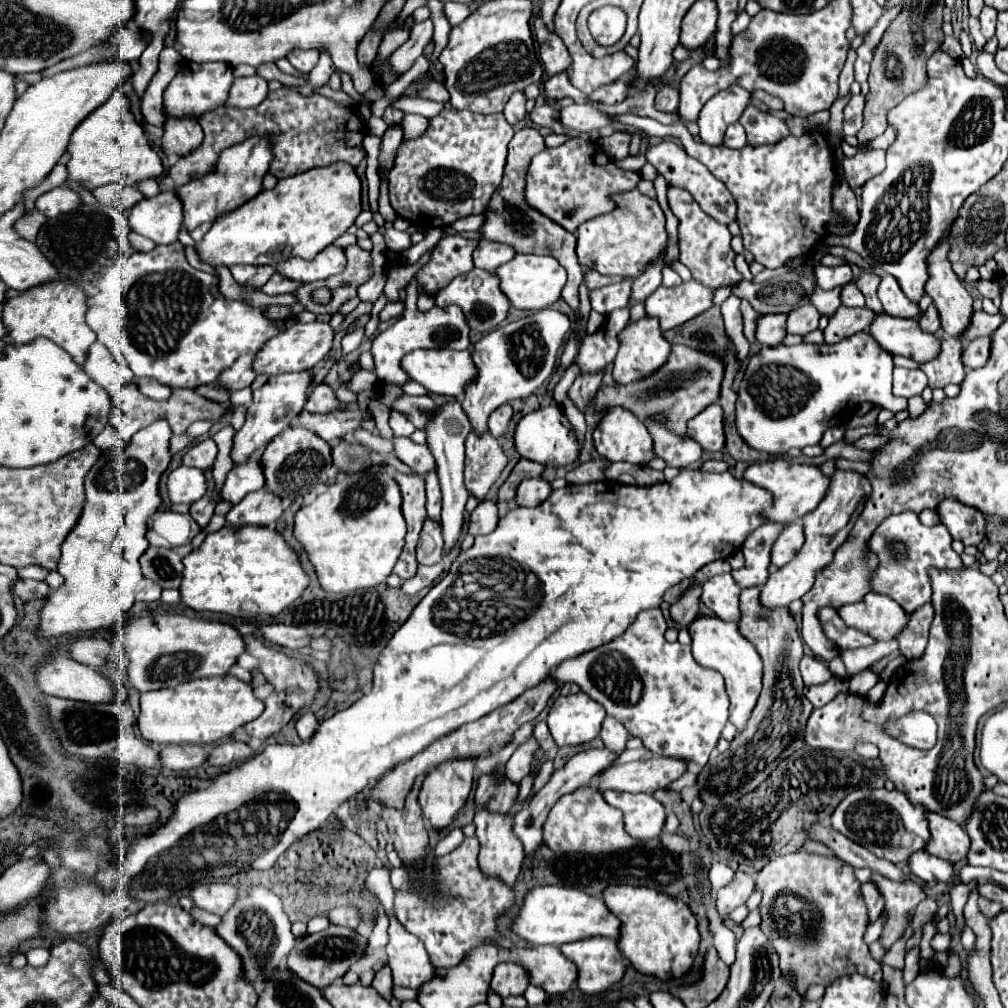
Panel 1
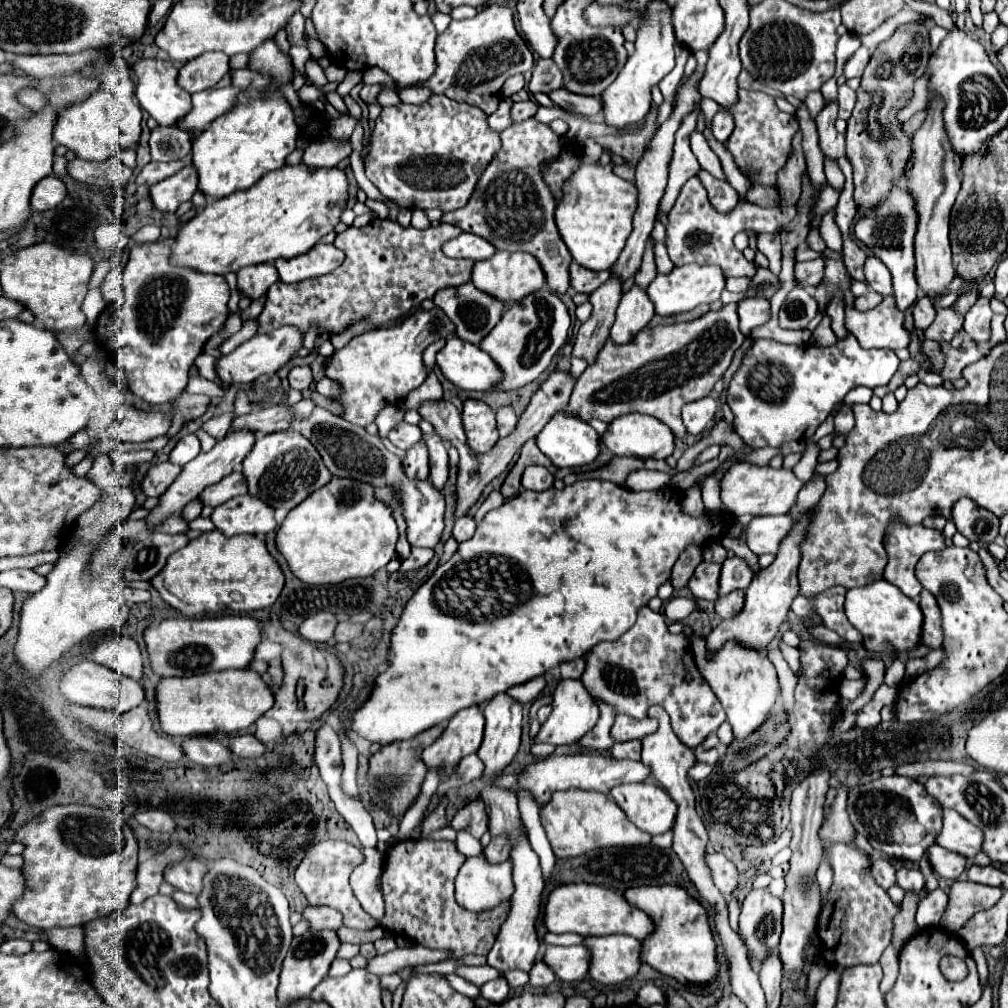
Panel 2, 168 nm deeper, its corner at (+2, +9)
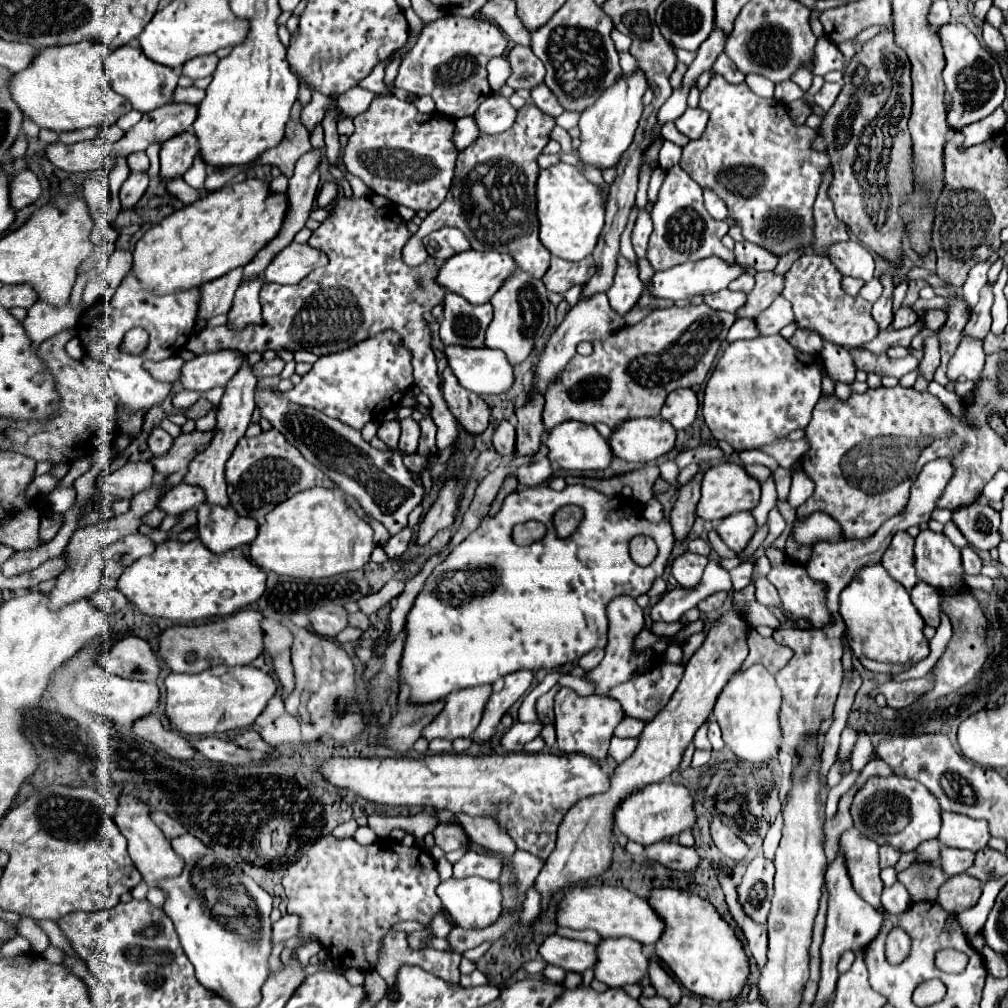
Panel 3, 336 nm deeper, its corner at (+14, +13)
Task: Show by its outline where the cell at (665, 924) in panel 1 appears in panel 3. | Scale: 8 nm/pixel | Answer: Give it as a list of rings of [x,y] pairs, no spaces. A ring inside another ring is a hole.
[[[656,889],[652,891],[648,901],[654,905],[656,913],[664,917],[664,923],[666,923],[664,937],[660,937],[660,941],[656,943],[654,955],[660,961],[664,961],[672,969],[672,973],[680,979],[680,983],[694,995],[716,999],[716,1001],[736,999],[742,993],[742,989],[748,985],[750,963],[748,963],[748,955],[744,953],[744,943],[736,937],[734,929],[718,915],[716,907],[704,901],[702,897],[688,891],[680,891],[680,889]]]

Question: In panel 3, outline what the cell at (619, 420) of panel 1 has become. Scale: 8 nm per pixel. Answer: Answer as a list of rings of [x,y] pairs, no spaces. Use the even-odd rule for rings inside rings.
[[[662,417],[624,421],[620,429],[612,431],[608,443],[616,457],[642,465],[670,453],[676,443],[676,431]]]

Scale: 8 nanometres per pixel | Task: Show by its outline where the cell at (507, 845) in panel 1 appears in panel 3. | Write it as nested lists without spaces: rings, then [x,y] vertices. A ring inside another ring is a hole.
[[[450,877],[448,881],[438,885],[438,897],[444,909],[450,913],[452,921],[462,929],[484,929],[492,925],[502,913],[502,891],[494,881],[484,881],[480,877],[468,877],[464,881],[456,881]]]

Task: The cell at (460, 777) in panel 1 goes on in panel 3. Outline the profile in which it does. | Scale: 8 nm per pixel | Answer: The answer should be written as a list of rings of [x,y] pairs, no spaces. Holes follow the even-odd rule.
[[[480,685],[476,689],[456,689],[446,695],[442,713],[424,727],[422,737],[428,741],[442,737],[454,741],[456,737],[470,737],[480,725],[486,703],[492,695],[492,685]]]

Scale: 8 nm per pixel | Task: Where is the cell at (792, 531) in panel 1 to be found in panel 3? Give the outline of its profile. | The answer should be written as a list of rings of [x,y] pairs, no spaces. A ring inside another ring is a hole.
[[[732,513],[722,519],[720,525],[714,527],[714,531],[720,535],[720,539],[724,539],[724,543],[732,551],[742,553],[756,531],[756,521],[750,513]]]

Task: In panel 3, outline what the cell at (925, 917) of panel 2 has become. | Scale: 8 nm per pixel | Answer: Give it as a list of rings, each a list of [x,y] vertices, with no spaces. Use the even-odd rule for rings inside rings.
[[[894,883],[892,887],[886,887],[882,893],[882,905],[890,911],[890,913],[900,913],[910,905],[910,895],[906,891],[904,885]]]

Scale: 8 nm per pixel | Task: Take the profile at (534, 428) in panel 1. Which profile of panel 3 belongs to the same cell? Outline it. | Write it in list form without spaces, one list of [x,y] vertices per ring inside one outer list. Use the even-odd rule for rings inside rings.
[[[566,421],[548,433],[546,439],[550,463],[570,471],[604,471],[612,461],[608,441],[594,425]]]

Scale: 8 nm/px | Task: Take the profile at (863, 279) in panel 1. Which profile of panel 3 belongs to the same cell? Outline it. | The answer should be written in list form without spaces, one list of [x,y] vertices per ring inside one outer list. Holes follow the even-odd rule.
[[[828,169],[826,175],[824,175],[824,183],[820,187],[820,193],[816,197],[816,203],[814,203],[814,221],[816,221],[814,245],[816,245],[818,251],[832,245],[832,243],[836,243],[836,241],[848,239],[848,227],[834,215],[832,201],[826,195],[830,177],[832,177],[832,173]]]

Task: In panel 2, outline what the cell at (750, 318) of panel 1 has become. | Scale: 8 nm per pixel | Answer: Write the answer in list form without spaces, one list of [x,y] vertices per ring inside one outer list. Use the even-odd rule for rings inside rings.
[[[728,303],[720,311],[708,311],[704,317],[690,321],[690,323],[680,323],[680,325],[668,325],[668,327],[654,327],[654,329],[644,329],[640,337],[632,341],[632,345],[622,345],[616,347],[608,339],[604,349],[600,351],[600,357],[596,365],[590,365],[580,379],[574,385],[574,391],[570,395],[570,403],[566,407],[566,413],[576,415],[584,421],[588,419],[600,419],[604,423],[610,423],[614,417],[626,415],[626,413],[644,413],[660,419],[666,423],[676,439],[684,439],[686,427],[680,417],[682,405],[690,401],[698,401],[706,395],[712,393],[716,381],[724,375],[724,371],[730,367],[734,351],[744,343],[744,335],[738,329],[738,313],[736,313],[738,303]]]

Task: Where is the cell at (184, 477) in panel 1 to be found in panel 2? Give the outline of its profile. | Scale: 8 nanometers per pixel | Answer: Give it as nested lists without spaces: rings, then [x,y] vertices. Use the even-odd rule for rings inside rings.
[[[170,461],[152,465],[150,471],[148,471],[148,475],[142,481],[144,493],[148,497],[162,497],[166,493],[166,489],[172,485],[172,481],[180,475],[180,471],[182,471],[182,467],[174,465]]]

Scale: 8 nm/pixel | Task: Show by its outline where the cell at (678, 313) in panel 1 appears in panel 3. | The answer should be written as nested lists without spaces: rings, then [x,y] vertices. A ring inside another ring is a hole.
[[[716,255],[700,259],[696,263],[682,263],[682,265],[674,265],[672,269],[666,271],[658,271],[652,277],[652,285],[648,287],[648,291],[654,297],[662,297],[662,299],[672,299],[672,301],[682,301],[682,299],[692,299],[694,295],[704,295],[708,291],[720,291],[726,289],[730,285],[730,281],[738,279],[740,275],[744,275],[746,269],[738,263],[728,263]]]

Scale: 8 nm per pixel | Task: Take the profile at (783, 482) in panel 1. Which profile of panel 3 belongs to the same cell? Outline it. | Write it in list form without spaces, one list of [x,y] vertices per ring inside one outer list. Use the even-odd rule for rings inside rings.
[[[722,463],[712,467],[702,479],[702,497],[696,507],[696,515],[704,521],[720,521],[736,511],[752,511],[760,501],[760,483],[752,479],[742,465]]]

